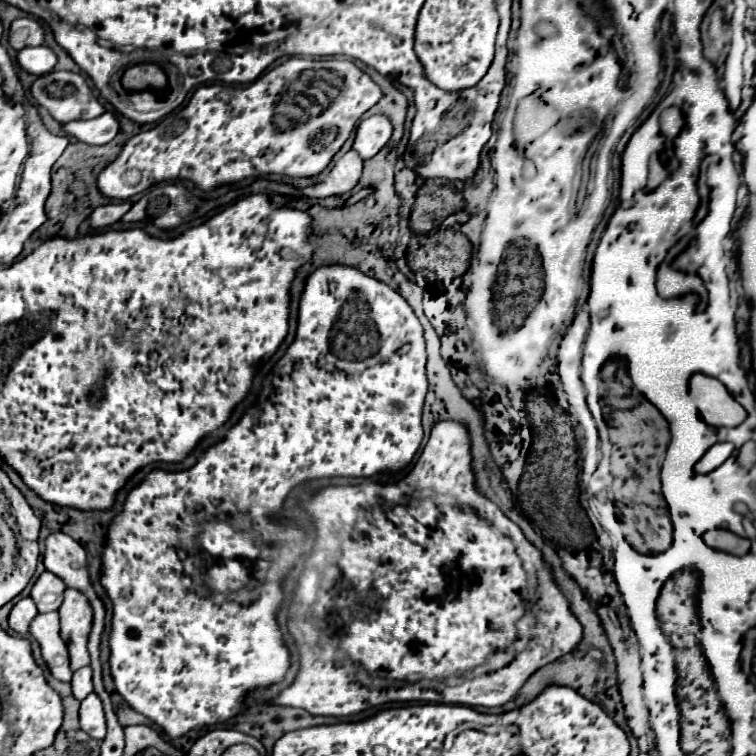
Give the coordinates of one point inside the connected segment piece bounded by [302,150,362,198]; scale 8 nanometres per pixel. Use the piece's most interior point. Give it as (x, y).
(345, 174)

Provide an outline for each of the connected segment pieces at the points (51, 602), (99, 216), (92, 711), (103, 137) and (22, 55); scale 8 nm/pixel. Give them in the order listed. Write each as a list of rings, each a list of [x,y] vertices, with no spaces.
[[[42,572],[30,596],[40,608],[40,612],[52,612],[60,608],[64,600],[64,590],[66,590],[66,584],[62,582],[62,578],[58,578],[52,572]]]
[[[118,202],[118,204],[104,204],[98,206],[96,212],[92,212],[90,220],[92,220],[92,228],[104,228],[110,226],[114,222],[118,222],[128,210],[130,210],[130,202]]]
[[[94,692],[82,700],[82,706],[80,706],[80,726],[92,738],[102,740],[106,736],[106,718],[104,718],[102,702],[100,702],[98,694],[94,694]]]
[[[104,112],[102,116],[92,118],[92,120],[76,120],[72,124],[64,124],[64,130],[66,134],[74,136],[76,140],[84,144],[102,146],[114,140],[114,136],[120,130],[120,124],[112,112]]]
[[[36,46],[36,48],[24,48],[18,52],[18,64],[30,74],[44,76],[54,70],[58,58],[48,46]]]

